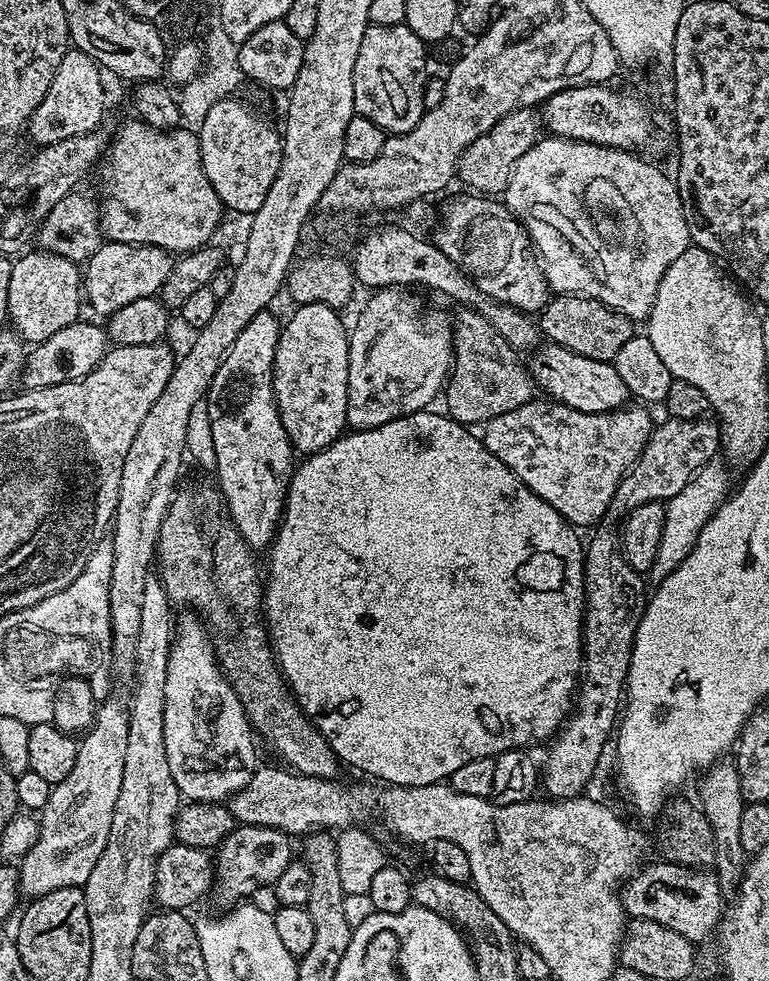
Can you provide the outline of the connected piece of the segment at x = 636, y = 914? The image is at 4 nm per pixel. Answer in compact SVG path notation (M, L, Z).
M671 862L659 863L645 863L621 887L620 901L625 913L637 920L658 922L658 926L675 930L693 946L700 946L711 932L713 935L720 927L722 893L716 873L708 868L688 868L685 864Z

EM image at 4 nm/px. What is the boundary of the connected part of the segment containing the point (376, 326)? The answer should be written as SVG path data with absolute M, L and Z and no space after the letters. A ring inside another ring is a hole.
M404 286L394 288L381 288L371 293L372 297L364 304L364 309L360 312L360 317L356 320L356 325L351 325L348 337L348 405L346 406L347 427L358 432L368 432L372 428L382 426L386 422L400 420L403 416L409 416L415 412L423 412L436 400L436 395L445 391L450 380L450 373L454 363L454 347L452 345L452 333L454 331L454 320L451 315L447 316L440 308L431 308L424 304L420 296L415 296L415 291Z

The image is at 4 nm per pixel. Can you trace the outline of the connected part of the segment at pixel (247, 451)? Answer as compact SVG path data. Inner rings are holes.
M268 310L260 312L246 326L246 330L242 330L238 338L234 338L234 346L230 346L222 366L218 366L218 374L214 374L206 397L206 415L217 458L215 483L220 495L224 497L227 515L231 516L236 529L253 550L267 549L275 540L282 523L284 502L288 498L288 483L291 482L294 471L294 449L282 426L282 418L276 405L276 385L272 383L272 363L276 357L282 324L270 313Z

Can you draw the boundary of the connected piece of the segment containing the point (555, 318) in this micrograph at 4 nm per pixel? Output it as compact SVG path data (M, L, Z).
M582 296L553 297L541 311L538 318L541 333L554 344L568 350L573 350L583 357L593 358L594 361L611 360L622 350L623 343L628 342L636 334L636 326L620 312L607 308L596 299Z

